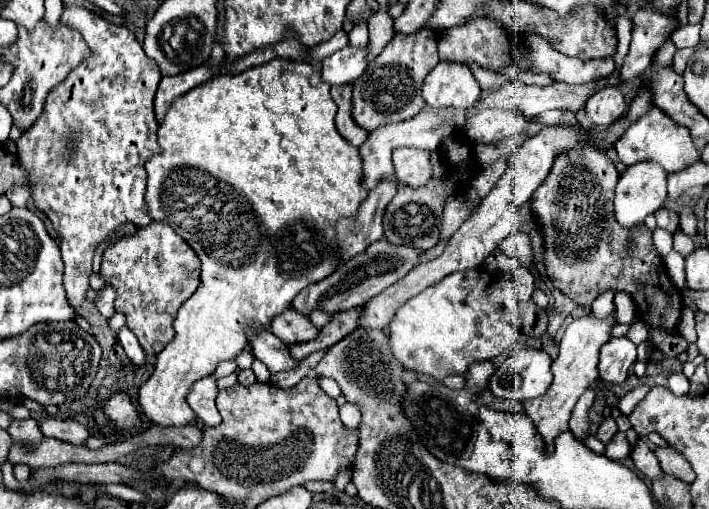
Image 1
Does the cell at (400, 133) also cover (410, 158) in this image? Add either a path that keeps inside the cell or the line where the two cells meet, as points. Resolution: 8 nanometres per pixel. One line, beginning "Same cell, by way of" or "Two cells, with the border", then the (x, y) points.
Two cells, with the border (393, 175), (394, 169), (391, 155), (393, 154), (393, 151), (396, 148), (418, 146), (420, 150), (425, 150), (426, 152), (431, 153)

